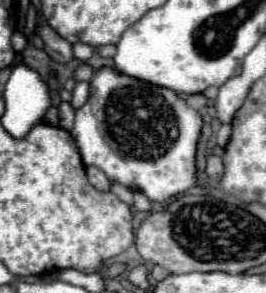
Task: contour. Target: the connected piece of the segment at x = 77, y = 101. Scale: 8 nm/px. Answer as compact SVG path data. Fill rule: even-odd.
M80 81L80 83L74 87L74 91L72 91L72 107L74 107L74 109L82 107L82 105L86 103L88 95L90 95L90 83L88 83L88 81Z

